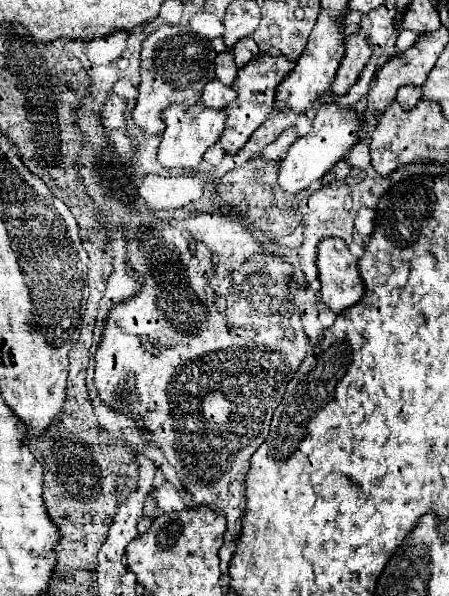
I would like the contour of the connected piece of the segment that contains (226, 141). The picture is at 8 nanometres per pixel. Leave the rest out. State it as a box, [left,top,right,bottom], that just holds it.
[220,54,294,154]

